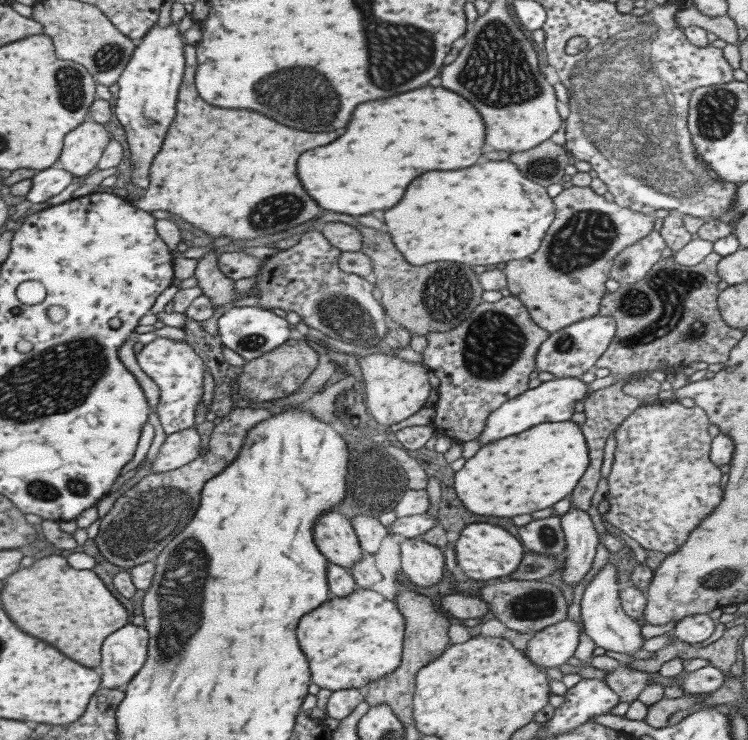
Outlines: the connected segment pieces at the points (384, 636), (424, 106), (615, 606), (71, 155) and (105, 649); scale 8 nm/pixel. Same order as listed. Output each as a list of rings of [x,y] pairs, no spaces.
[[[357,587],[347,597],[331,597],[331,600],[323,602],[323,606],[303,616],[297,626],[297,642],[311,670],[310,682],[331,691],[359,689],[368,682],[391,674],[401,662],[404,628],[405,619],[396,604],[371,589]]]
[[[425,86],[399,96],[359,104],[353,110],[351,120],[345,126],[345,134],[341,138],[333,140],[327,146],[307,150],[305,154],[301,154],[301,158],[297,158],[297,176],[305,192],[321,208],[339,214],[361,216],[373,210],[387,210],[395,206],[401,200],[407,184],[423,172],[459,170],[473,166],[481,156],[483,134],[483,120],[465,98],[445,88]]]
[[[605,563],[583,590],[583,596],[579,602],[579,621],[584,634],[599,648],[631,655],[638,650],[643,639],[639,632],[640,626],[629,618],[620,606],[619,590],[621,586],[622,583],[617,580],[617,567]]]
[[[84,121],[62,138],[56,166],[73,177],[84,178],[98,163],[107,141],[111,139],[109,135],[103,125]]]
[[[127,623],[103,639],[97,670],[100,684],[117,688],[127,684],[145,662],[148,634],[143,626]]]

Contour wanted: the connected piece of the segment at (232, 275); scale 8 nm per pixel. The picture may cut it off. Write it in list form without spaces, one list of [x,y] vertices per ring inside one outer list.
[[[232,249],[219,251],[216,262],[216,267],[232,281],[255,275],[261,265],[261,260],[248,256],[244,250]]]

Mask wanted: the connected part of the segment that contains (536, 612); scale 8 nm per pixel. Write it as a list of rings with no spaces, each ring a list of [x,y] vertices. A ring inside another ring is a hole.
[[[513,579],[499,581],[495,585],[486,585],[479,589],[477,598],[489,606],[488,610],[503,626],[523,634],[537,632],[550,624],[561,622],[568,612],[561,589],[540,581]]]

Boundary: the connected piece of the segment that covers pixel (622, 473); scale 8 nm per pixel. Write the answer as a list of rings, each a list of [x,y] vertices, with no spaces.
[[[658,400],[641,404],[628,414],[616,428],[616,440],[611,470],[604,500],[609,502],[602,518],[633,539],[644,550],[663,554],[675,552],[721,500],[721,472],[709,461],[711,437],[707,433],[707,415],[699,407],[685,408],[678,401]]]

